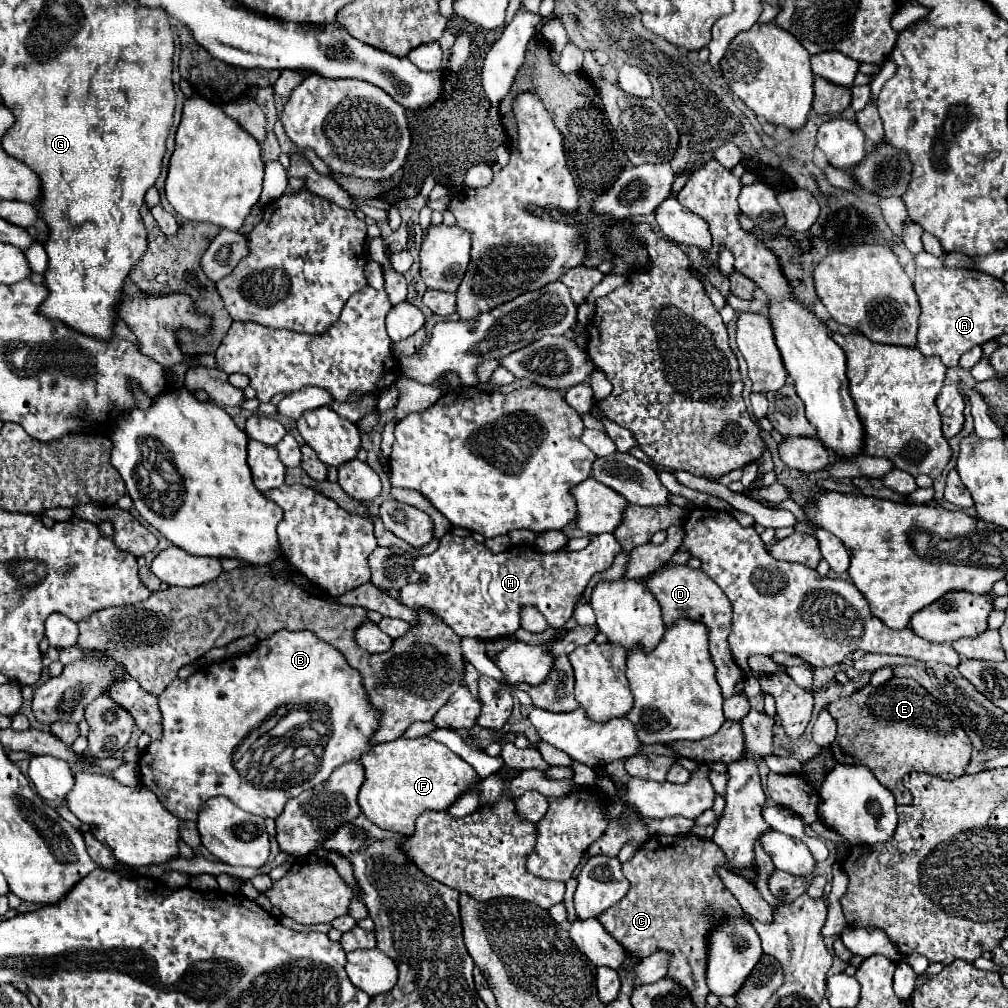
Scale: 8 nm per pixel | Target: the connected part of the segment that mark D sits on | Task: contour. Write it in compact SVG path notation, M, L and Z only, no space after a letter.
M664 565L660 571L654 571L644 579L646 587L652 591L652 595L658 599L664 615L664 623L670 627L678 619L688 617L702 621L708 627L708 639L710 639L710 655L716 665L716 679L722 687L722 695L730 697L732 693L740 691L744 687L744 675L738 669L738 665L732 659L730 647L728 647L728 635L732 625L732 605L728 597L718 589L718 585L702 571L702 569L690 569L688 565Z

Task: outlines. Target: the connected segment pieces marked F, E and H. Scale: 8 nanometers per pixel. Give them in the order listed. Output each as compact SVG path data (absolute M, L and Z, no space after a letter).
M404 739L380 743L360 759L366 771L366 781L358 795L358 805L364 815L378 827L388 831L400 831L404 835L414 833L414 821L426 811L448 811L448 807L464 793L480 793L482 779L462 757L450 751L446 745L428 739Z
M892 677L880 687L864 685L850 697L830 703L828 713L838 725L838 737L830 743L836 761L842 765L868 767L874 777L892 791L898 805L910 801L908 791L898 789L904 775L926 771L942 779L956 779L964 775L970 763L972 743L958 717L914 679Z
M446 533L436 553L418 557L414 563L416 571L426 575L426 581L408 583L400 591L400 601L412 609L428 607L442 617L456 635L482 641L516 633L520 627L520 605L534 605L550 627L558 629L572 617L576 597L584 593L590 577L606 571L620 551L622 547L612 533L594 535L590 545L576 553L538 553L532 547L510 547L498 555L472 537Z

